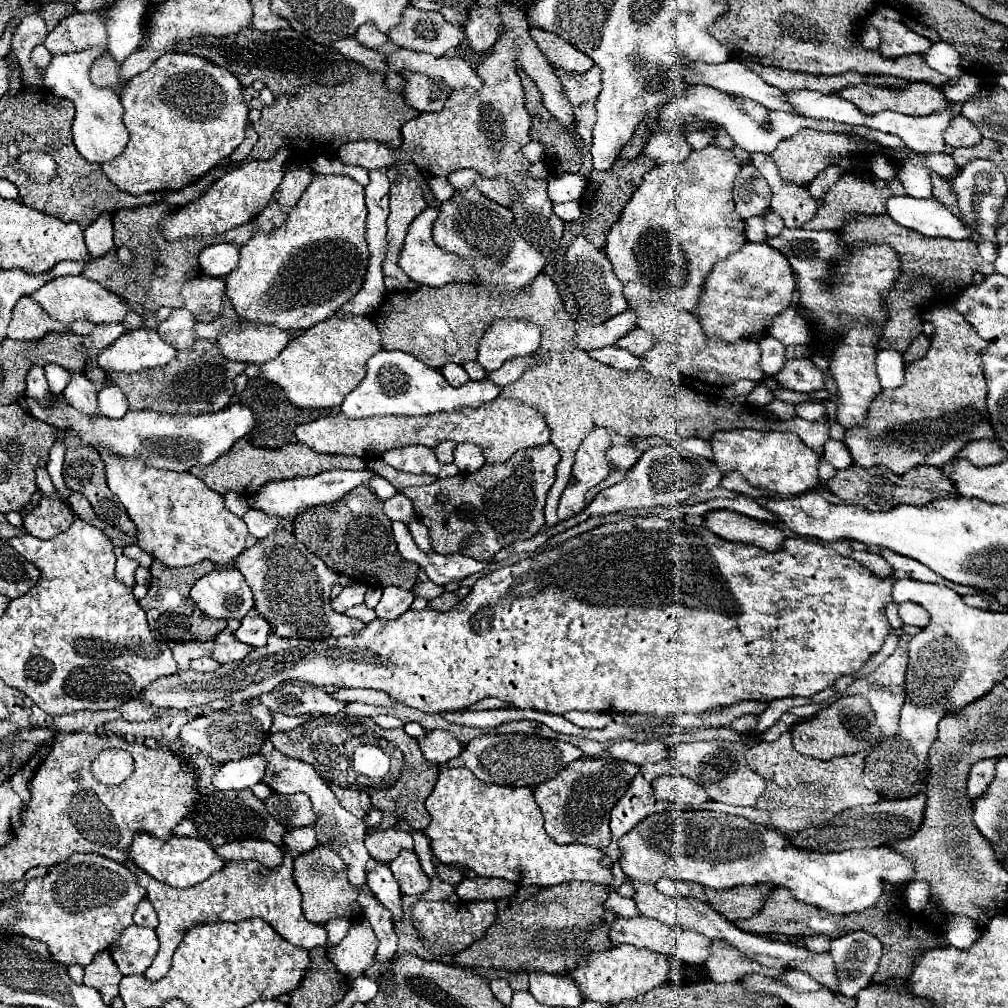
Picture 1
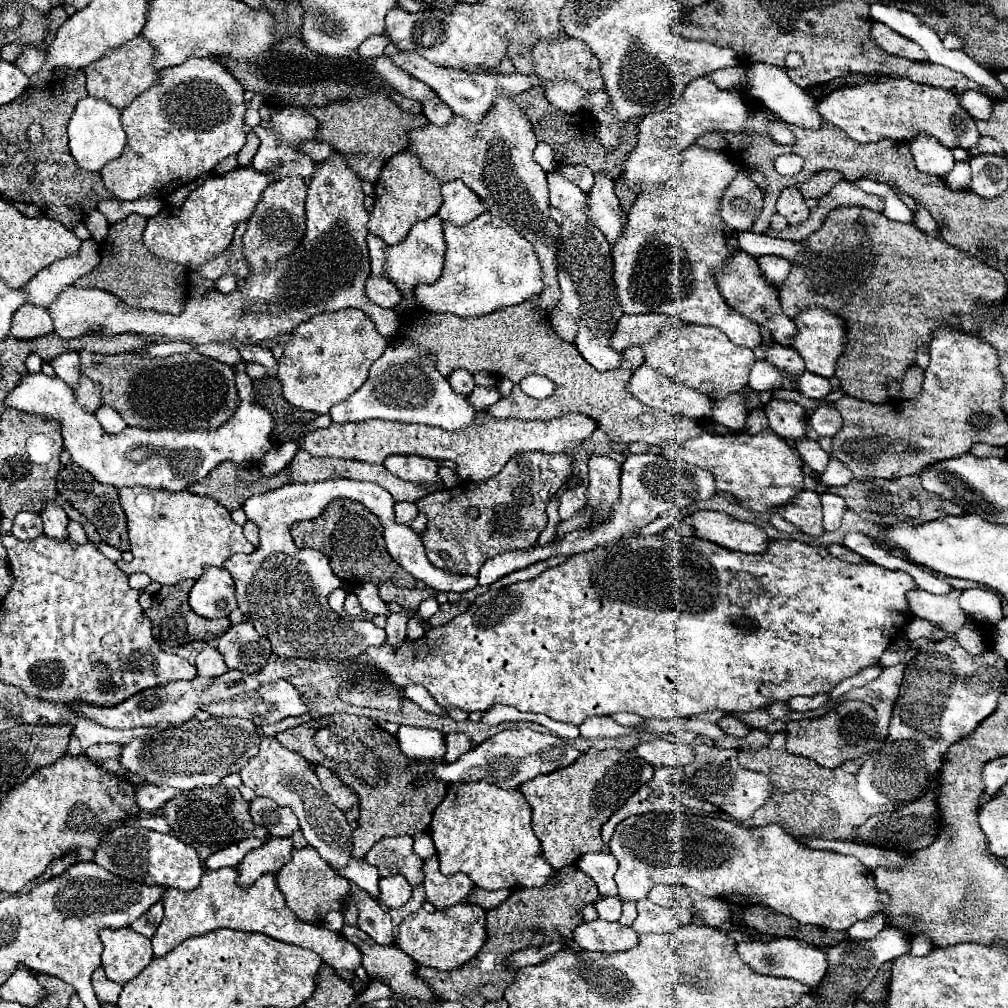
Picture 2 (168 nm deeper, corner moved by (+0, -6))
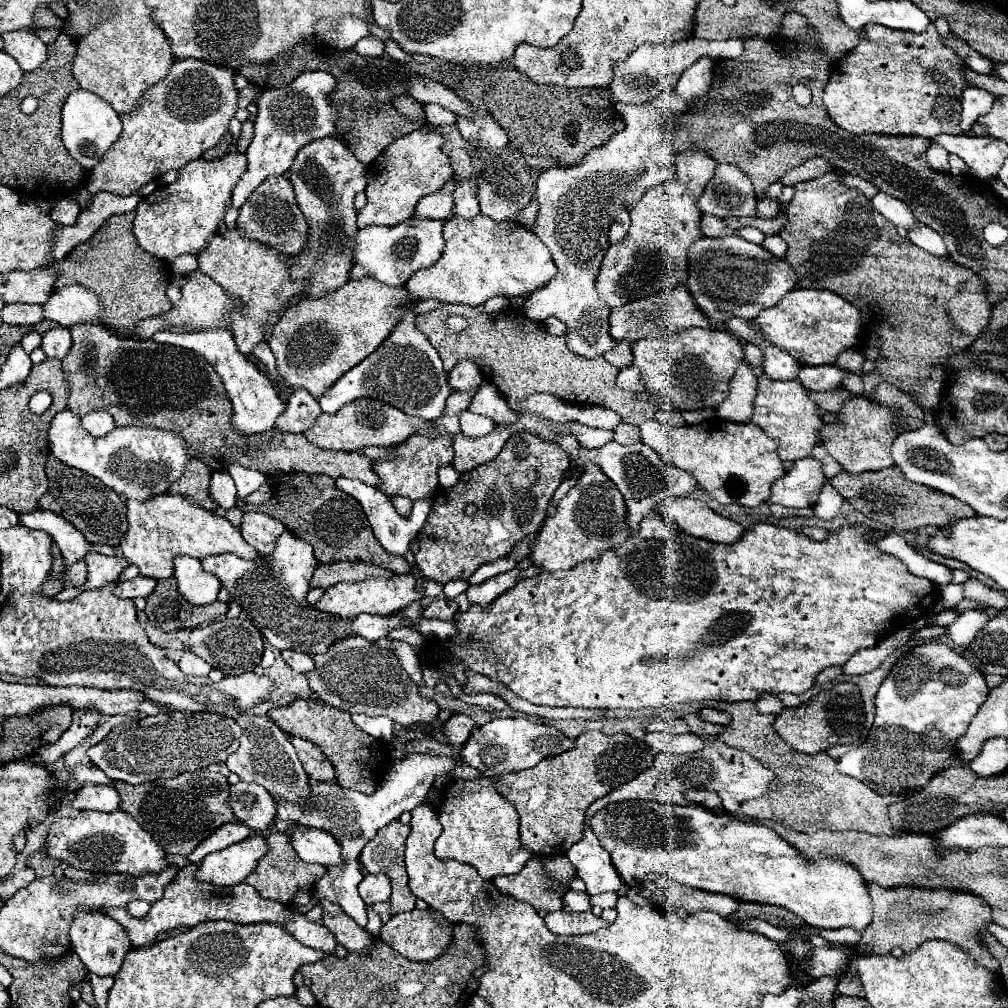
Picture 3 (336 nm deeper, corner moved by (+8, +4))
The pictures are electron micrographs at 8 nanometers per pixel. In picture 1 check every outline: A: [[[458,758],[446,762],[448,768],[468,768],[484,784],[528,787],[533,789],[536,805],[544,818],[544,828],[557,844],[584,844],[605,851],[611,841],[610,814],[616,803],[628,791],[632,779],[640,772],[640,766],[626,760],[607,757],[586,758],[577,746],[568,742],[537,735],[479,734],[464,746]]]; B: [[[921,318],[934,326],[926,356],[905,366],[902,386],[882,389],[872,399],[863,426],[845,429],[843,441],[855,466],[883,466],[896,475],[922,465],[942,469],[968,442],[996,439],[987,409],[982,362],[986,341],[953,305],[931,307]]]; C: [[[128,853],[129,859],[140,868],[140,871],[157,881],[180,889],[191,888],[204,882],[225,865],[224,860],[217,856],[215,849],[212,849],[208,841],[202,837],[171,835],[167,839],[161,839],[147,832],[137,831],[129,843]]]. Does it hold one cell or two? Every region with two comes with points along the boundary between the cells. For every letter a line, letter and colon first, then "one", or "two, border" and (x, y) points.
A: two, border (582, 756), (568, 763), (549, 779), (538, 783), (535, 789)
B: one
C: one

